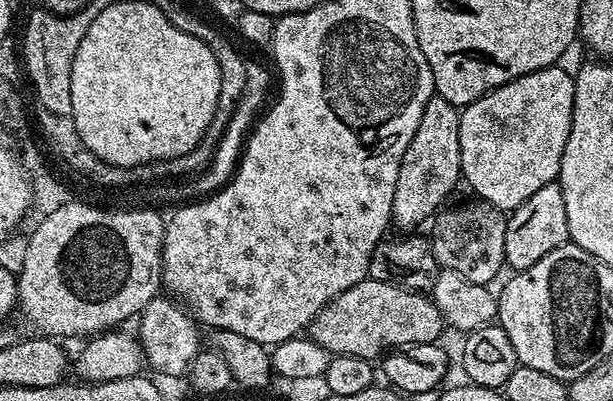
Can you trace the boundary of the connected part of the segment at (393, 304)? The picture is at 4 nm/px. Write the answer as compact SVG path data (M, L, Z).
M367 279L348 287L321 309L308 326L309 340L329 353L378 359L387 351L408 345L433 345L444 330L436 303L425 293L412 293L392 283Z

